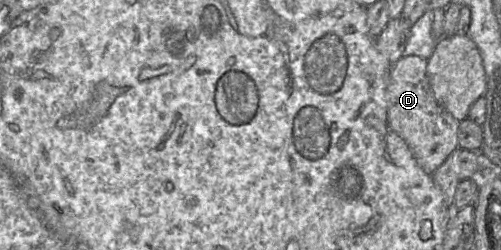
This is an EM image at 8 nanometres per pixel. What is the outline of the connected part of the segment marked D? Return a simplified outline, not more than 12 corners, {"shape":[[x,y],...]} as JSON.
{"shape":[[427,60],[388,74],[389,126],[432,175],[458,148],[459,121],[436,101]]}

